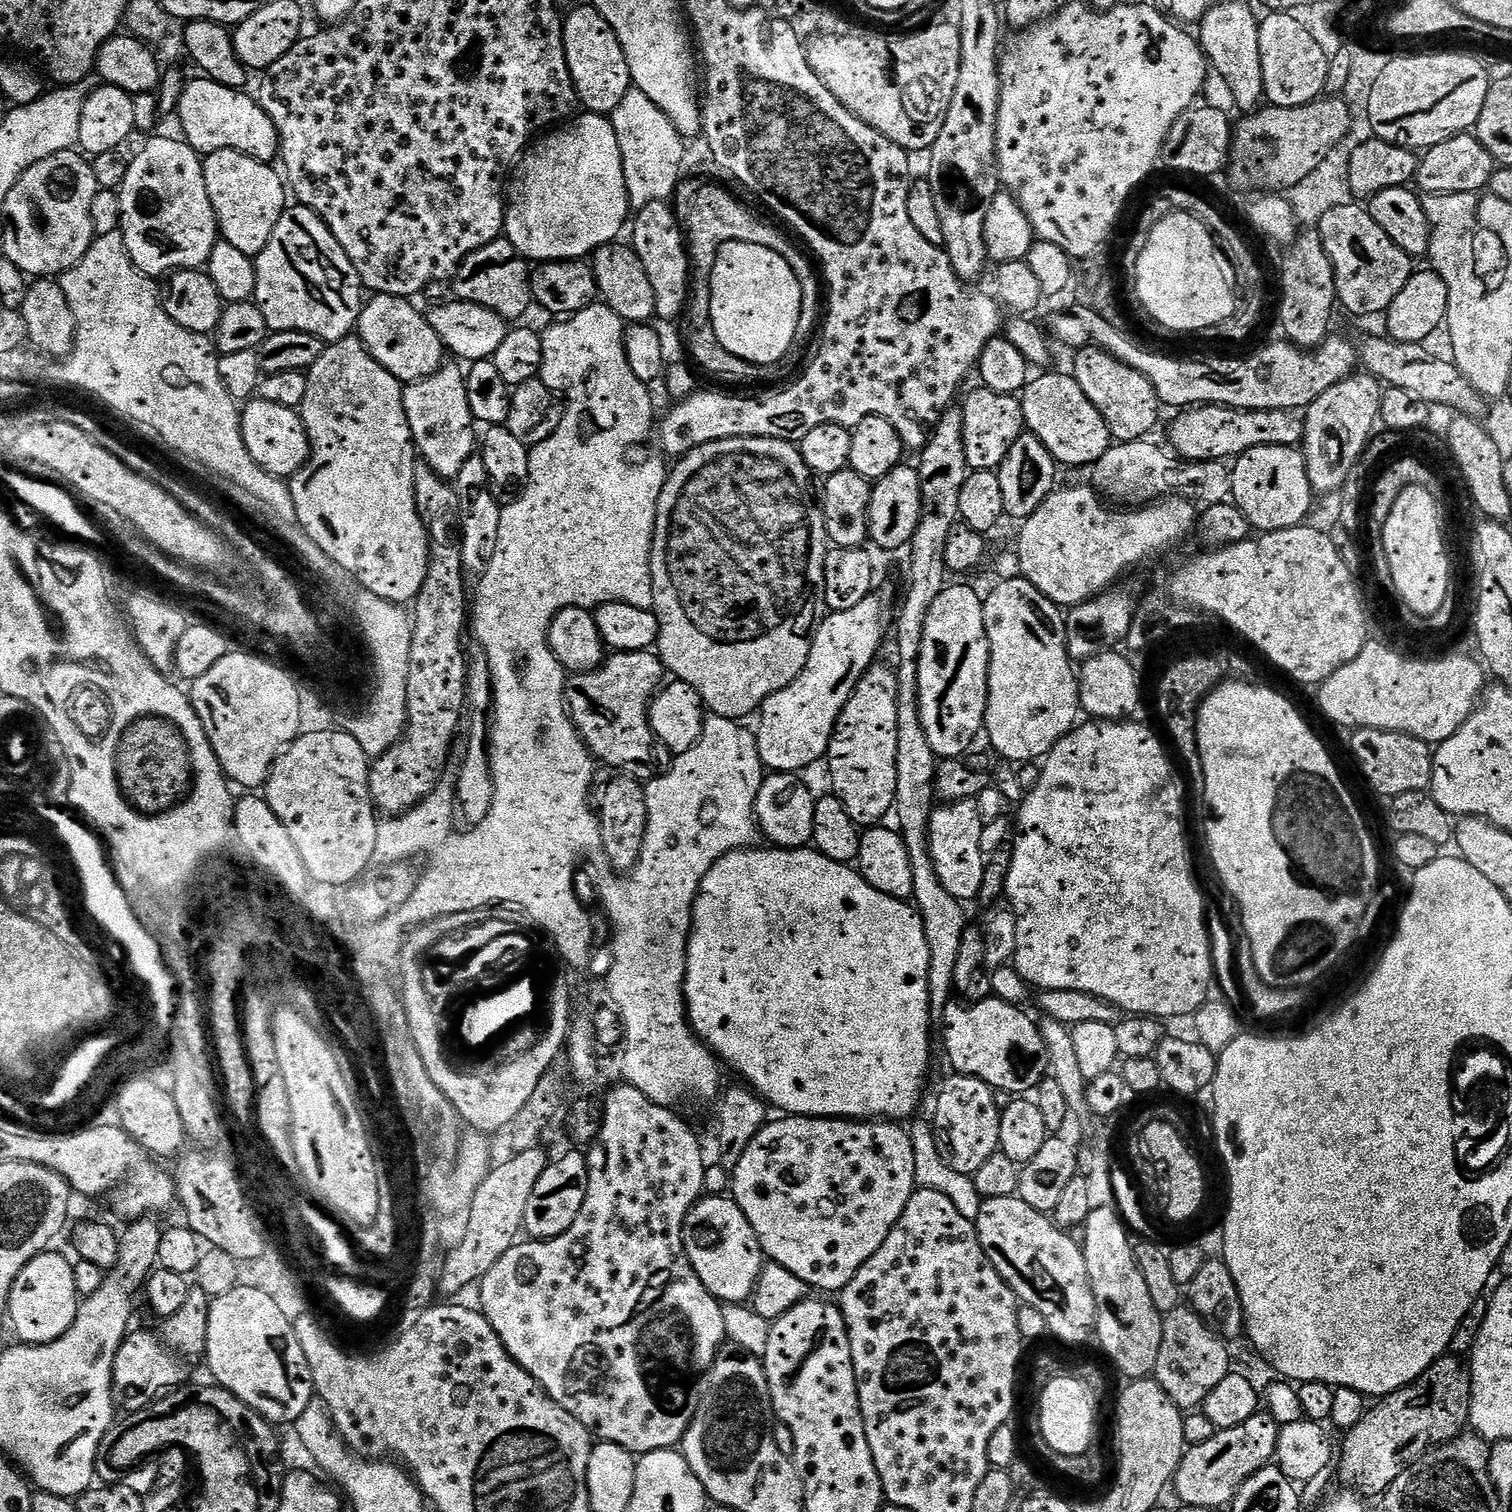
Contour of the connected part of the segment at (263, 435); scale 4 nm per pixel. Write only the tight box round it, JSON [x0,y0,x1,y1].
[240,398,308,478]

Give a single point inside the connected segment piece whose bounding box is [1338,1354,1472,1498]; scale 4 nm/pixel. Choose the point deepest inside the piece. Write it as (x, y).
(1435, 1408)

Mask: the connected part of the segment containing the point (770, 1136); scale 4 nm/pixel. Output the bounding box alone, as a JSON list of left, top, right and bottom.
[730,1115,917,1294]

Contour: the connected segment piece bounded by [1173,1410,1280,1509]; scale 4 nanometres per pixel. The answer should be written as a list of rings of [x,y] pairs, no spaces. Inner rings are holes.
[[[1261,1410],[1255,1412],[1246,1422],[1242,1422],[1242,1426],[1234,1426],[1221,1431],[1219,1435],[1210,1437],[1206,1442],[1191,1445],[1185,1451],[1184,1457],[1180,1459],[1179,1470],[1173,1476],[1173,1485],[1177,1490],[1181,1505],[1188,1506],[1189,1504],[1192,1508],[1227,1509],[1238,1494],[1242,1482],[1246,1482],[1246,1478],[1258,1474],[1258,1470],[1262,1470],[1275,1461],[1279,1433],[1280,1425],[1274,1422],[1274,1418],[1268,1411]]]

